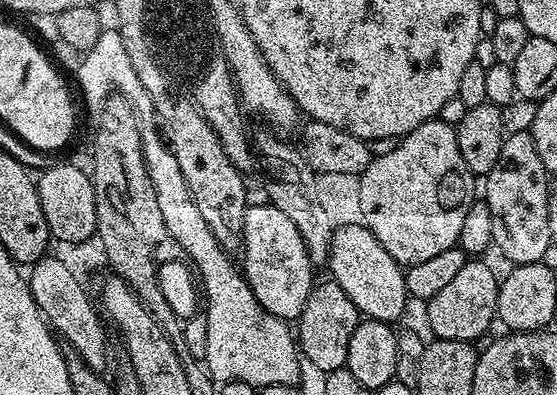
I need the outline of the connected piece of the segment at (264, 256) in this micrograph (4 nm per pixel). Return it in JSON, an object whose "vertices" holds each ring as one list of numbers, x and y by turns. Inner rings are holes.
{"vertices":[[269,201,262,202,256,207,255,204,248,206,245,213,241,274,247,280,247,284,251,286,253,297,257,297,257,301,267,314,276,315,284,321,295,321,298,320,301,309,305,309,305,301,313,286,313,278,311,279,313,264,305,249,305,241,301,237,301,233,297,233,297,225,293,225,293,221,289,221,289,217,285,217,285,213,281,213,281,209,277,209]]}

